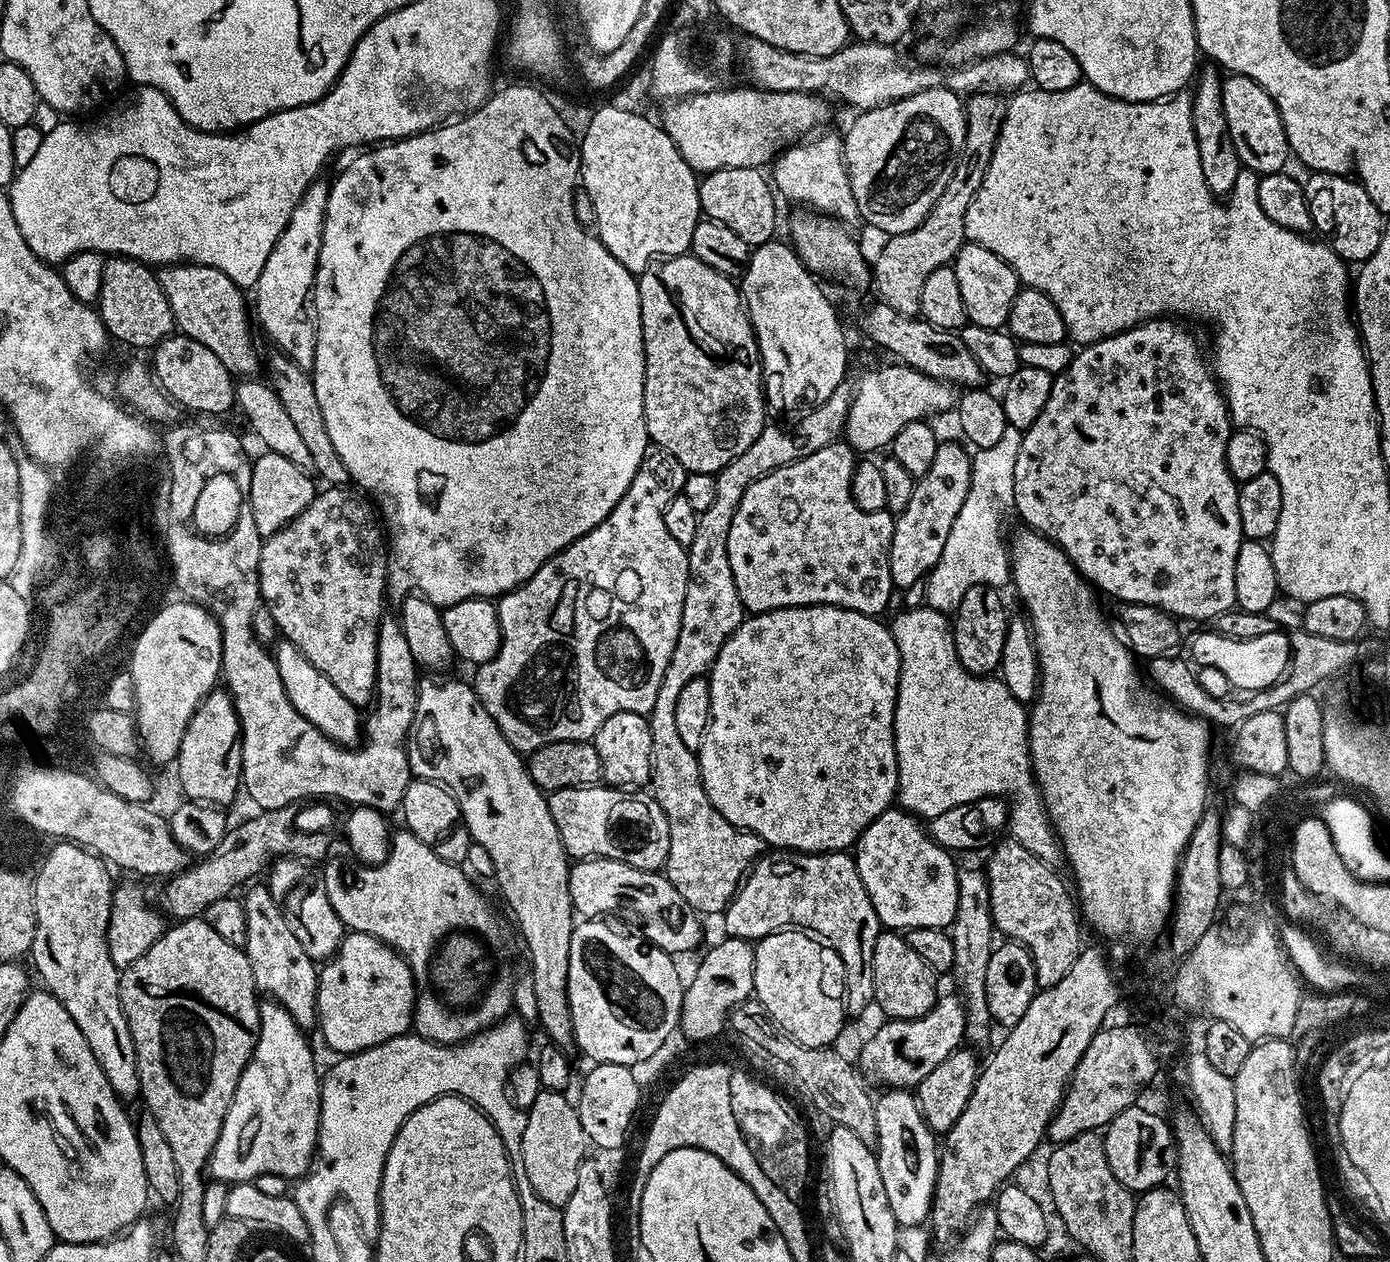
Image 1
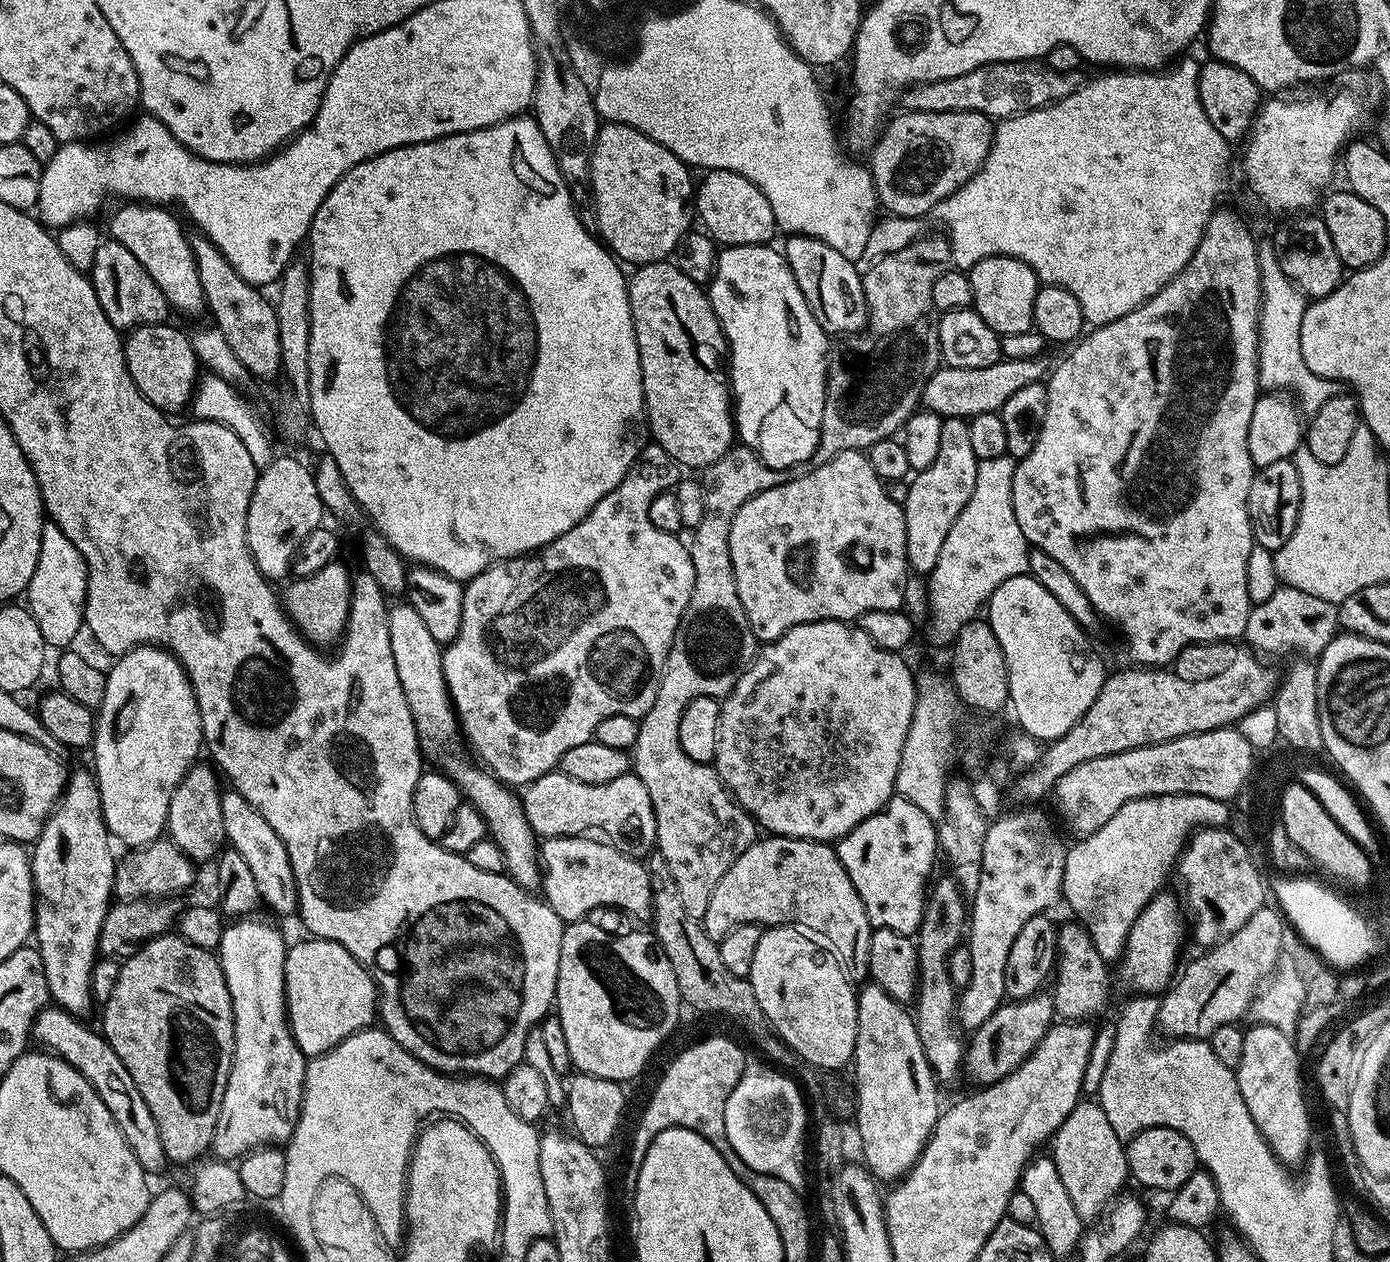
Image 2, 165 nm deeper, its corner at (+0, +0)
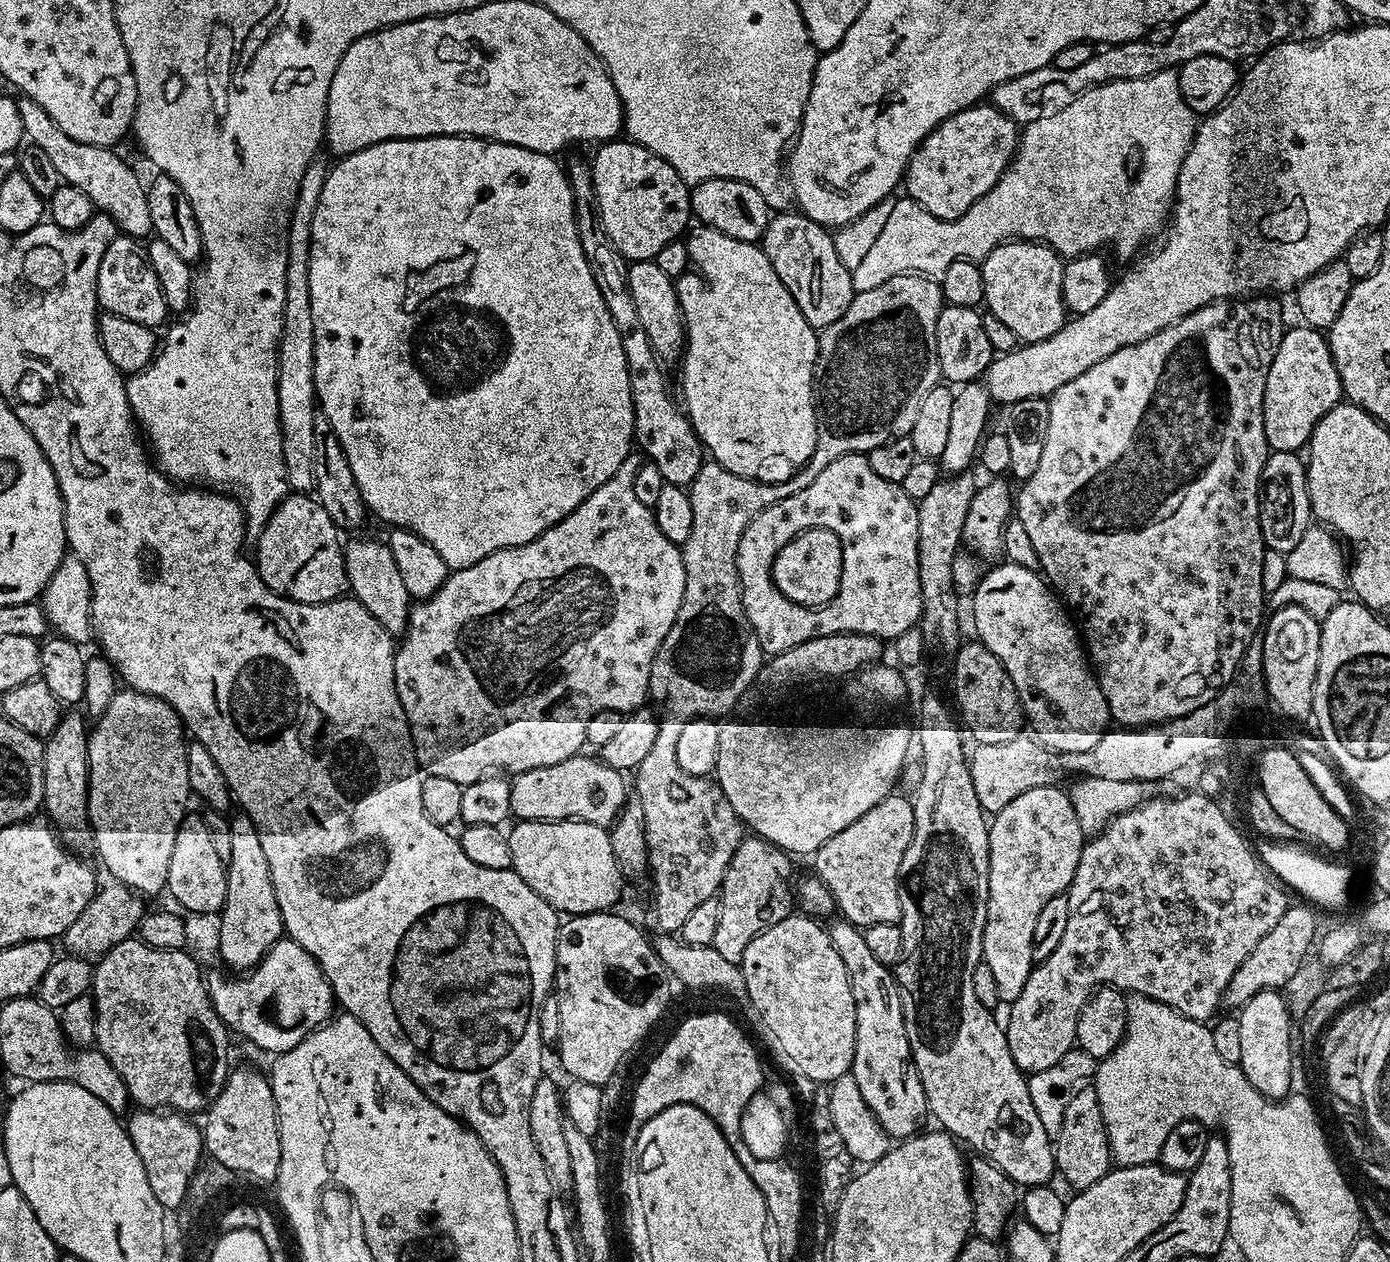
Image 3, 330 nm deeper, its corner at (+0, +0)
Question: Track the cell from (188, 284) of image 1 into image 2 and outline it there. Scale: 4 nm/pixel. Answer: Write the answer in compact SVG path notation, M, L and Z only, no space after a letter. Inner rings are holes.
M124 202L119 206L121 208L114 209L109 218L108 228L106 224L107 235L126 246L126 250L130 250L130 254L142 262L142 270L154 278L154 286L162 290L169 309L176 311L177 308L188 316L203 313L206 305L202 282L198 278L198 266L190 250L189 233L184 232L183 226L176 221L177 213L164 206L143 202Z

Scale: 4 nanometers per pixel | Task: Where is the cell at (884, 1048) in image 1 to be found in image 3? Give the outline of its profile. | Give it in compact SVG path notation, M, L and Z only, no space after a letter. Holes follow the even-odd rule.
M1056 784L1038 786L1026 790L1026 794L1018 794L1014 802L1002 806L1002 810L991 817L988 825L988 909L982 934L982 962L990 966L998 986L998 998L1005 1005L1010 1006L1018 994L1022 994L1022 986L1026 986L1026 978L1030 978L1032 973L1034 922L1038 922L1038 913L1050 898L1067 893L1078 870L1078 858L1082 858L1085 843L1086 833L1078 822L1071 795Z

